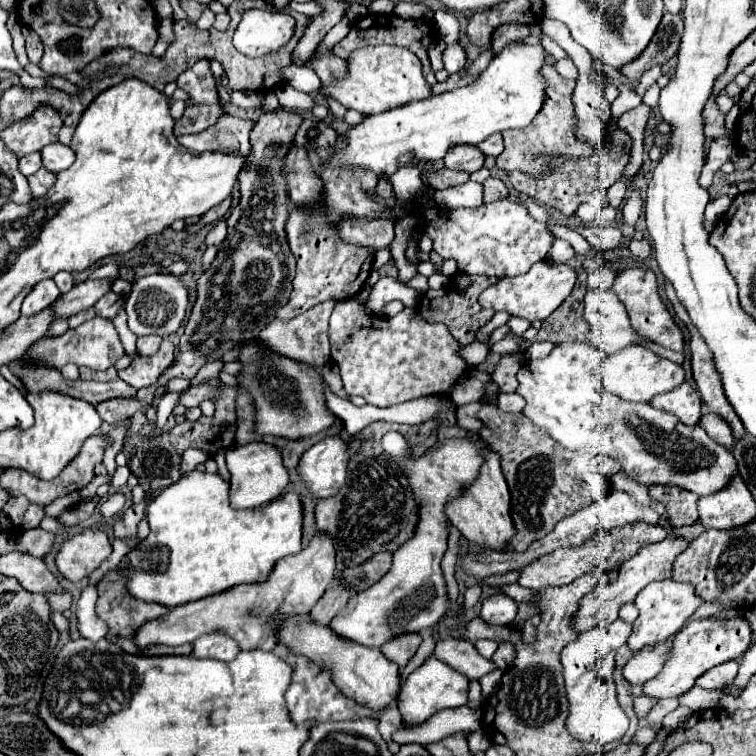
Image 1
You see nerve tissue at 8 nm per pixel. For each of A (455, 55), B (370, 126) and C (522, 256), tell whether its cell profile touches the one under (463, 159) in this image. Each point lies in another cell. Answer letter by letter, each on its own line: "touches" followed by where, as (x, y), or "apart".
A: apart
B: touches (458, 145)
C: apart

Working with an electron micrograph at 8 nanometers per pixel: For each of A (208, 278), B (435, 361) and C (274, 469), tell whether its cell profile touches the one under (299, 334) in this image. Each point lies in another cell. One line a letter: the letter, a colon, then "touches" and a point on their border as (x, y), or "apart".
A: touches (264, 327)
B: touches (327, 332)
C: apart

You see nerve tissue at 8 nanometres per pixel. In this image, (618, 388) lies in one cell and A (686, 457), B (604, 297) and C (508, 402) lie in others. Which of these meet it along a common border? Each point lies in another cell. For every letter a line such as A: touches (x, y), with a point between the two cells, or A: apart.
A: touches (610, 391)
B: touches (622, 349)
C: apart

